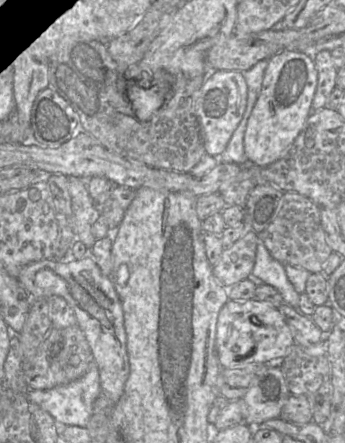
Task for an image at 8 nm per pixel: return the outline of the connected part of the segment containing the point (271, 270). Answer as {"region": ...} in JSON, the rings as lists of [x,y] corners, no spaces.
{"region":[[[260,238],[258,239],[251,276],[258,283],[271,285],[277,289],[286,304],[298,308],[300,294],[289,281],[285,265],[271,255]]]}

